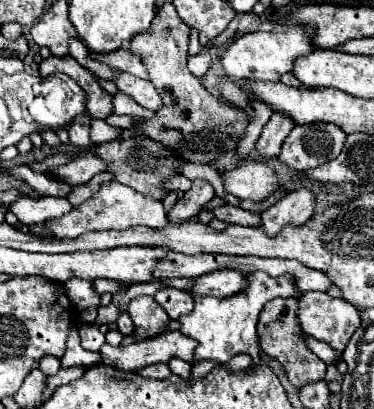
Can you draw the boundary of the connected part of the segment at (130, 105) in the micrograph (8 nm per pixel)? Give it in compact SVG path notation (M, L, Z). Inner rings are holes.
M118 92L113 96L114 114L130 115L133 117L150 119L155 112L138 105L130 96L122 92Z

